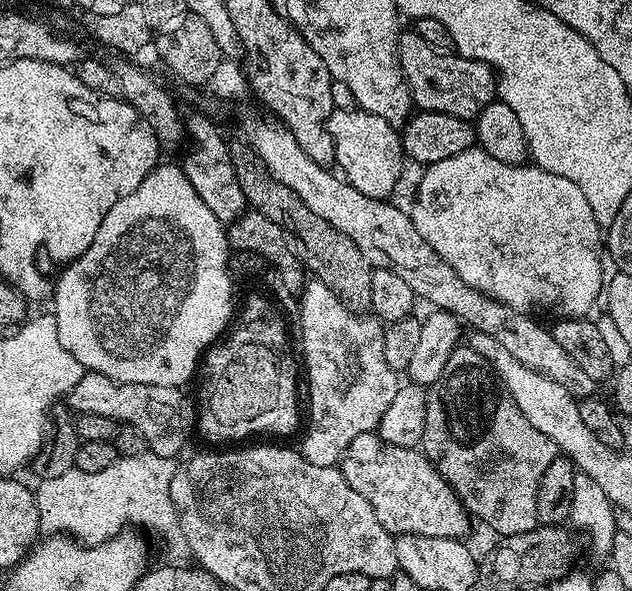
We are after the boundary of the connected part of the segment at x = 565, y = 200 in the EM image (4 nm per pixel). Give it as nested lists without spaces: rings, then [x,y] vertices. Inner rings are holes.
[[[474,148],[467,152],[459,152],[455,156],[447,156],[447,160],[439,160],[435,164],[424,167],[421,179],[417,182],[417,195],[413,198],[413,210],[411,217],[415,228],[419,228],[419,236],[459,272],[459,276],[471,288],[486,294],[488,298],[494,298],[497,302],[505,302],[511,308],[515,308],[520,314],[532,315],[533,310],[554,310],[558,319],[562,318],[583,318],[586,317],[596,302],[603,294],[603,278],[601,282],[601,254],[603,258],[603,230],[597,225],[595,216],[591,212],[591,204],[587,204],[587,196],[579,184],[571,184],[571,180],[563,176],[555,176],[555,172],[547,172],[536,164],[503,164],[503,160],[495,160],[487,151]]]

